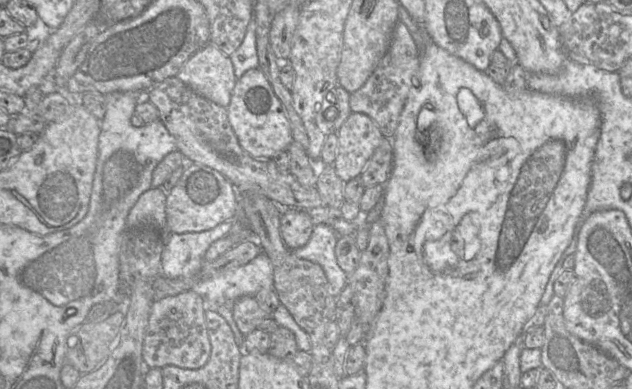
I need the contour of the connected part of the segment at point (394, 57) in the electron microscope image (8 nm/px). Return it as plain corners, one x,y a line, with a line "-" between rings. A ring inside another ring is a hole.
400,20
396,23
389,48
364,85
350,93
351,112
368,115
387,139
392,139
399,124
400,114
414,85
420,65
418,47
408,28

